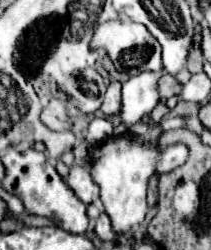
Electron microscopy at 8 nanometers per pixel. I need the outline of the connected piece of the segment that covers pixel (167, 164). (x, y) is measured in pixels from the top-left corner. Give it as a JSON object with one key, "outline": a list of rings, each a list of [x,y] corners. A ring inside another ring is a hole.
{"outline":[[[121,138],[121,142],[109,148],[97,146],[91,156],[91,176],[99,186],[99,198],[105,206],[105,214],[111,218],[111,226],[117,234],[129,232],[135,224],[141,224],[147,214],[147,182],[153,172],[165,174],[179,168],[189,156],[185,144],[173,144],[167,150],[159,150],[155,144],[137,144]]]}

